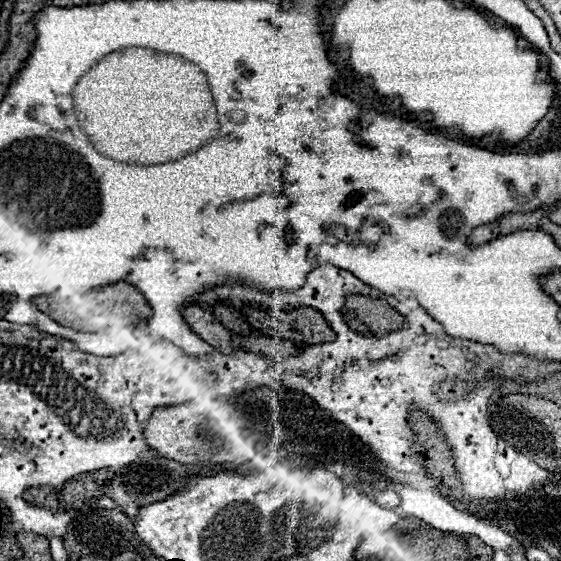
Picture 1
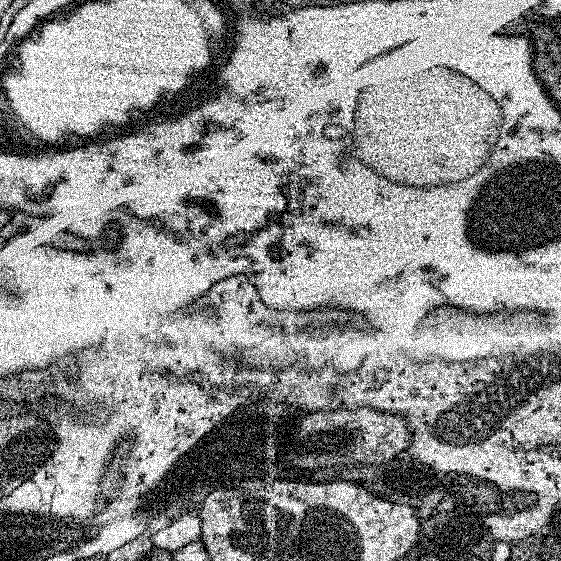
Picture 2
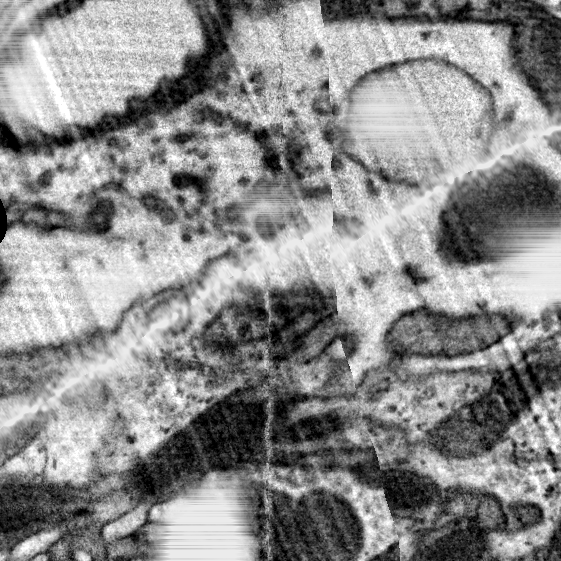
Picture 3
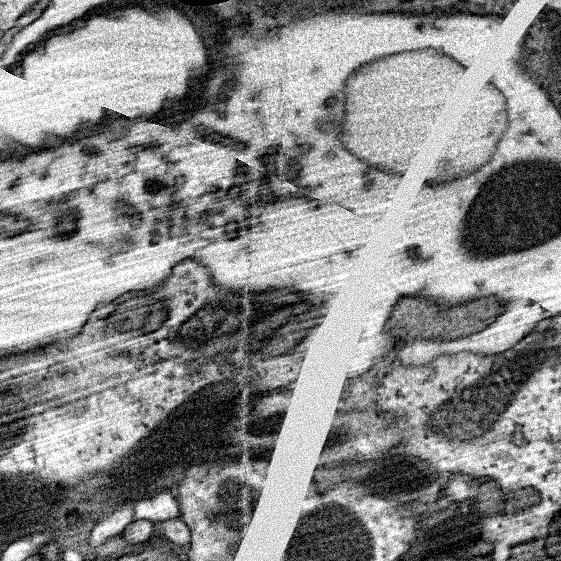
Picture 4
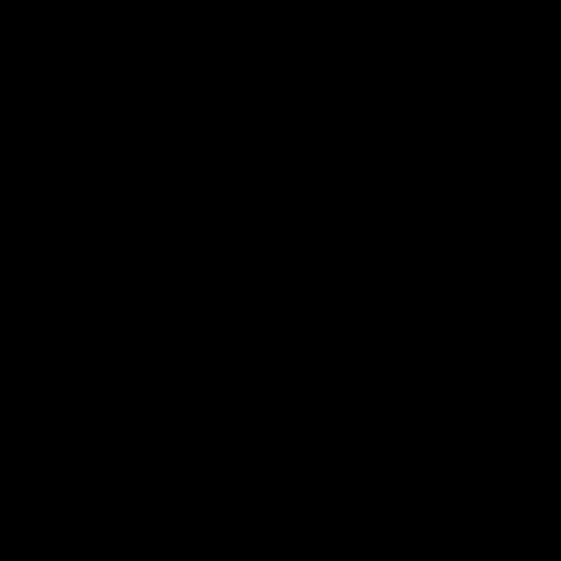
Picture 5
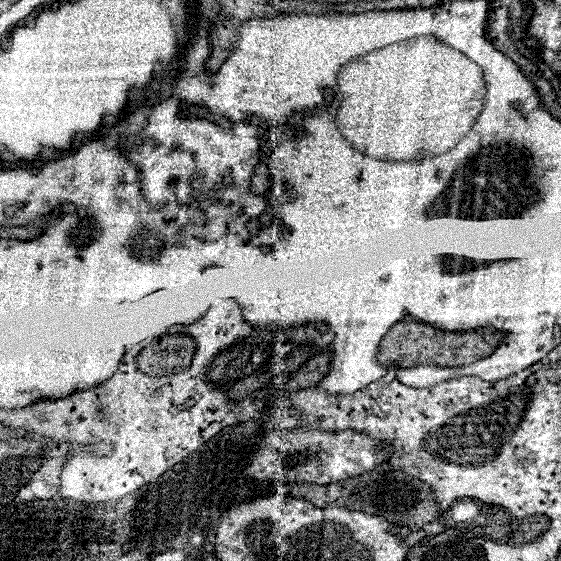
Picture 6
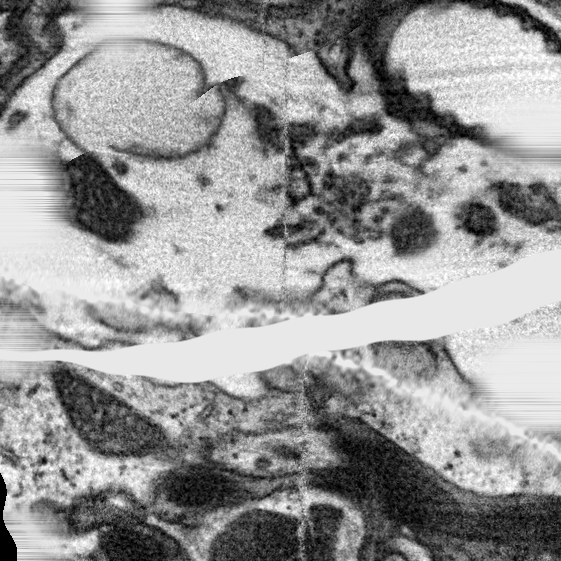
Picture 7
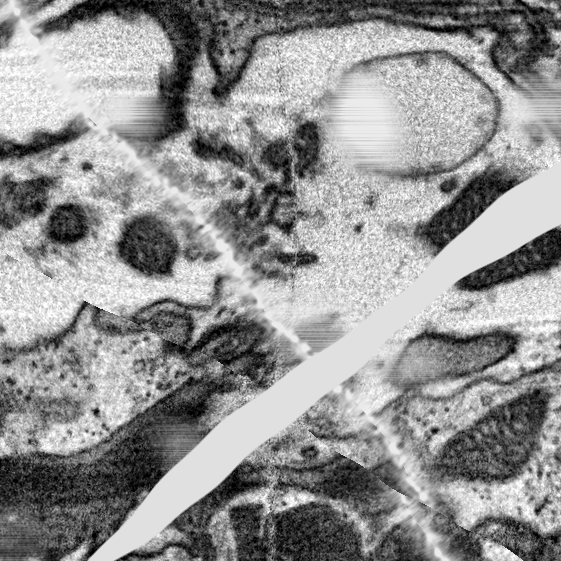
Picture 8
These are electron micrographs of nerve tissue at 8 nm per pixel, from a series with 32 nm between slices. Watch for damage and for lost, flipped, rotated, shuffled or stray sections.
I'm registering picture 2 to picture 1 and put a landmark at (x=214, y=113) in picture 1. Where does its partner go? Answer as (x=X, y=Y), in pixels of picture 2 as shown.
(x=354, y=129)

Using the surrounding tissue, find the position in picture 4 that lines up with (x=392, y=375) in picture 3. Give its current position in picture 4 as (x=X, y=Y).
(x=397, y=358)

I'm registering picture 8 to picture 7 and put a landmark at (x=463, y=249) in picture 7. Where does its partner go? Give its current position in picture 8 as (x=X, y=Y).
(x=90, y=260)

